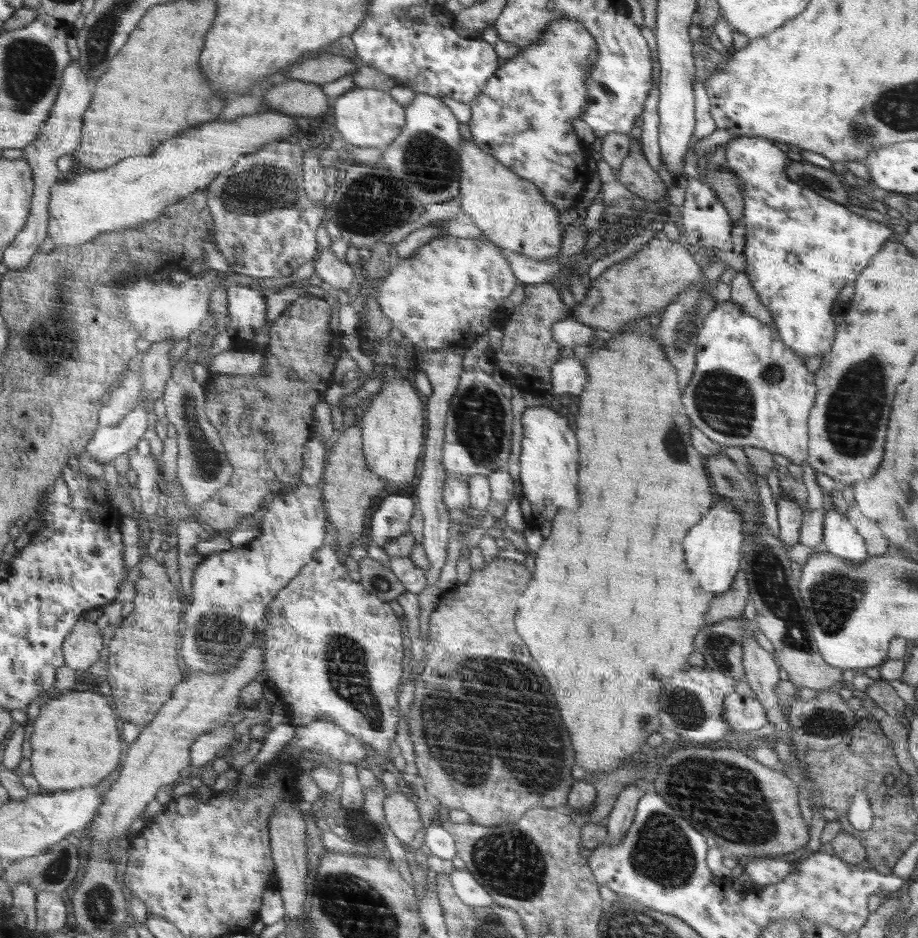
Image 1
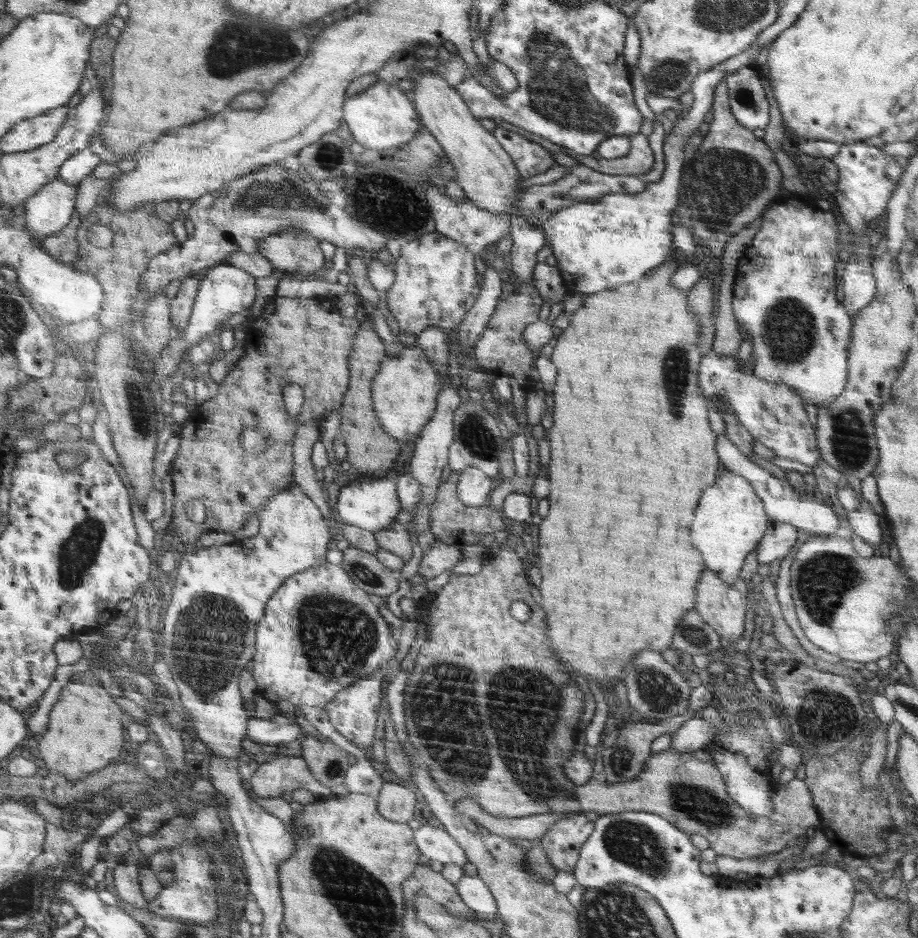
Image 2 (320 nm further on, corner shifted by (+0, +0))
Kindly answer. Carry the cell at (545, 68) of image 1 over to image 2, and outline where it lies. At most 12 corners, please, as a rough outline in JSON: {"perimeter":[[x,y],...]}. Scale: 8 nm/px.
{"perimeter":[[496,127],[524,179],[557,164],[548,149]]}

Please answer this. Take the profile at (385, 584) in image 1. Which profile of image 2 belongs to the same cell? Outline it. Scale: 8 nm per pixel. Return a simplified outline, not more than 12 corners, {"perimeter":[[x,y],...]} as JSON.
{"perimeter":[[348,547],[340,565],[377,599],[398,590],[396,573]]}

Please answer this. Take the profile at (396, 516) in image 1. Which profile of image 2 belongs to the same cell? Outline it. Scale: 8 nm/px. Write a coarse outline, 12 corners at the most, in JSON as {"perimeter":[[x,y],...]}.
{"perimeter":[[396,476],[360,477],[340,490],[346,525],[372,533],[402,512]]}

